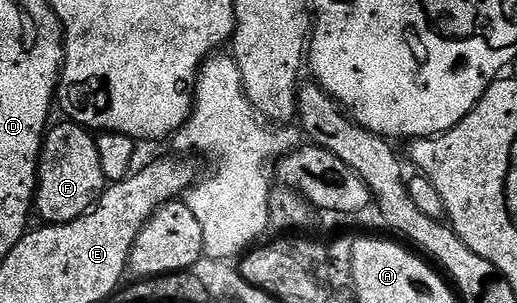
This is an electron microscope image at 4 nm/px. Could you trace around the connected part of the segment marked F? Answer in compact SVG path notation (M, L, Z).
M72 122L64 123L54 123L46 131L45 142L41 145L41 162L37 166L35 212L45 219L42 221L46 225L69 224L84 216L107 187L103 166L97 157L94 133Z

